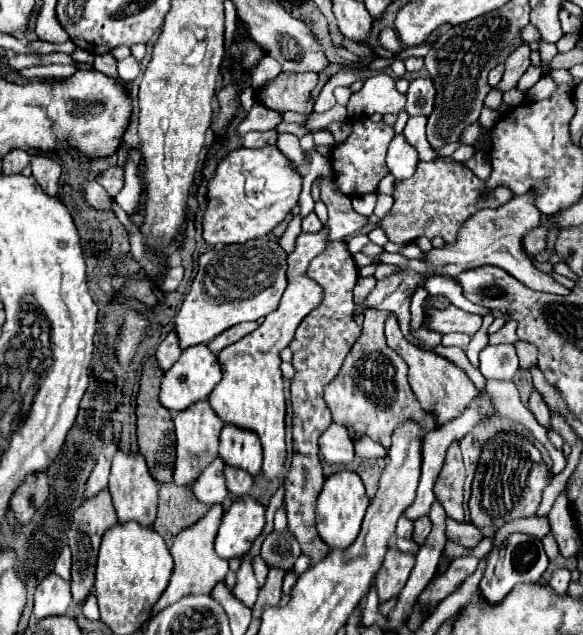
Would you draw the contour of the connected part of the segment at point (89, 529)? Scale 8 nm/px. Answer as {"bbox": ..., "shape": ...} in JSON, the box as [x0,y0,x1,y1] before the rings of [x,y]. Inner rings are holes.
{"bbox":[68,489,118,603],"shape":[[[102,489],[96,497],[84,499],[84,503],[74,511],[72,525],[68,531],[68,545],[72,549],[72,583],[70,585],[72,585],[74,603],[82,603],[82,599],[90,595],[92,585],[94,585],[94,567],[96,567],[100,539],[104,531],[116,523],[118,523],[118,515],[112,505],[112,497],[108,489]]]}

